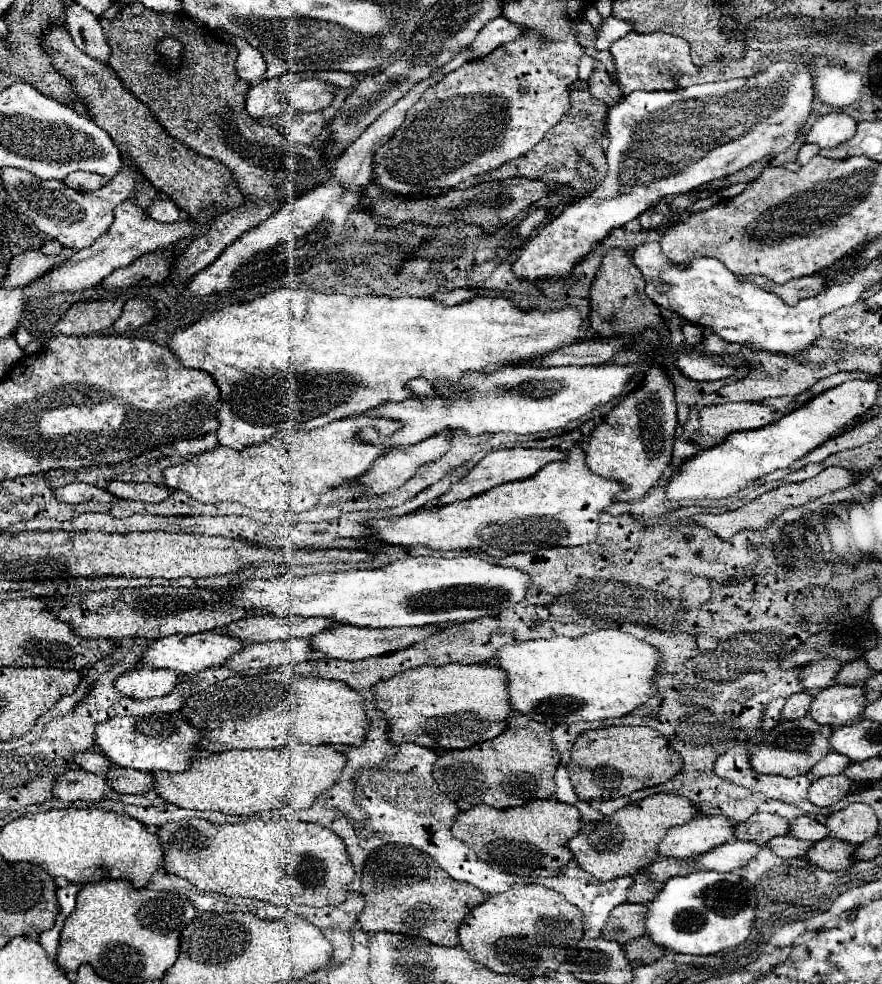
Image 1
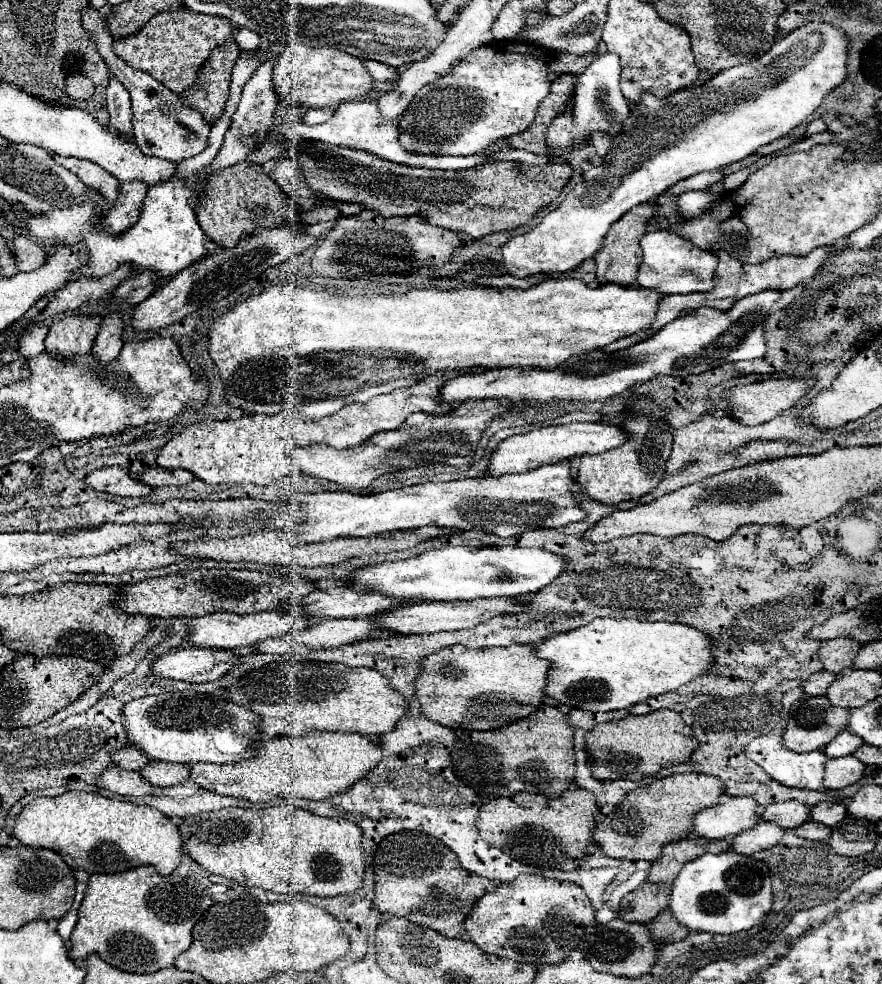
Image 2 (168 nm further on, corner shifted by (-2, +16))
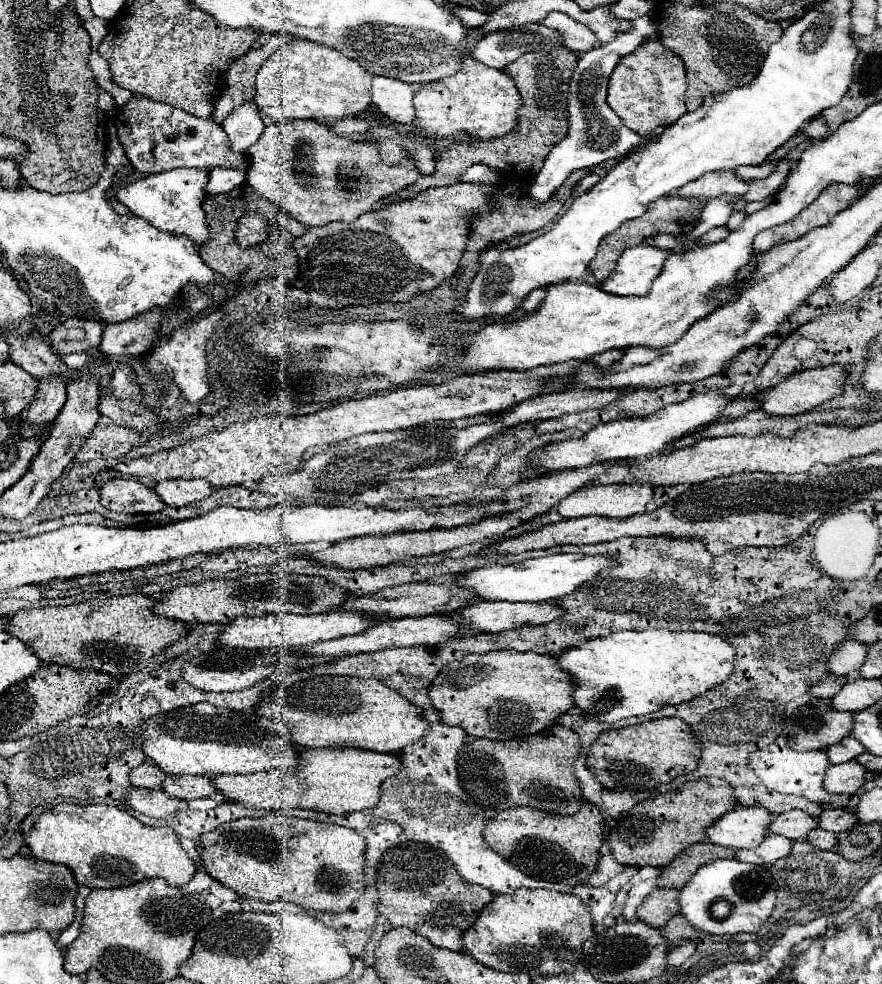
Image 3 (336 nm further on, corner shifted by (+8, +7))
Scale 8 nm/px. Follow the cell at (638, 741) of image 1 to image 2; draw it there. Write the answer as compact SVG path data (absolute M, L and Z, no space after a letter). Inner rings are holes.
M656 710L644 716L628 716L622 720L612 720L594 726L594 730L586 734L586 748L588 752L610 748L622 754L622 760L626 756L628 764L638 764L638 776L644 778L654 776L660 768L670 768L674 764L688 762L692 750L698 748L698 740L694 738L692 728L684 724L680 714L672 710Z

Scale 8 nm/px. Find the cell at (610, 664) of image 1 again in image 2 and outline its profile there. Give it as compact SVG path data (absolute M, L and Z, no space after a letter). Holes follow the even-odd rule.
M596 618L576 630L554 634L534 648L538 656L554 664L546 694L562 704L588 712L620 710L646 698L674 692L714 666L708 634L678 622Z

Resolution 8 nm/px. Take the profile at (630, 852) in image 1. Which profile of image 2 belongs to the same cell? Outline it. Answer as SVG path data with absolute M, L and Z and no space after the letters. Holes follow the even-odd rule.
M672 774L654 780L652 784L630 792L624 802L598 824L594 842L612 858L658 860L666 844L682 840L692 832L692 818L696 812L718 804L724 794L724 782L710 774Z

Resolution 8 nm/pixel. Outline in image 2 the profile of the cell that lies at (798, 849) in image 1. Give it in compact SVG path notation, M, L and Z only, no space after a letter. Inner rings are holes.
M808 820L806 824L802 824L800 828L794 828L794 832L802 838L808 838L808 840L828 840L830 834L832 834L832 828L830 826L824 826L820 822L814 822L814 820Z

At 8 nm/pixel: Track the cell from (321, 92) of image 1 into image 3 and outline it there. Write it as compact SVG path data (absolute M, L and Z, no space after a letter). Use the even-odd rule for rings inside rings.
M290 41L278 47L270 59L260 67L256 75L256 95L254 101L258 109L276 119L276 121L292 121L292 119L344 119L350 115L358 115L370 105L370 79L372 75L364 71L356 61L346 59L338 51L318 45L312 41Z

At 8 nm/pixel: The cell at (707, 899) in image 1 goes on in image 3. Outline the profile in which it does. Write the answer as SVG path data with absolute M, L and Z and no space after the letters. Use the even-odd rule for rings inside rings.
M736 859L712 861L702 865L694 877L680 889L678 905L680 915L694 925L694 929L710 935L754 933L770 917L776 901L774 879L758 865L742 863Z

